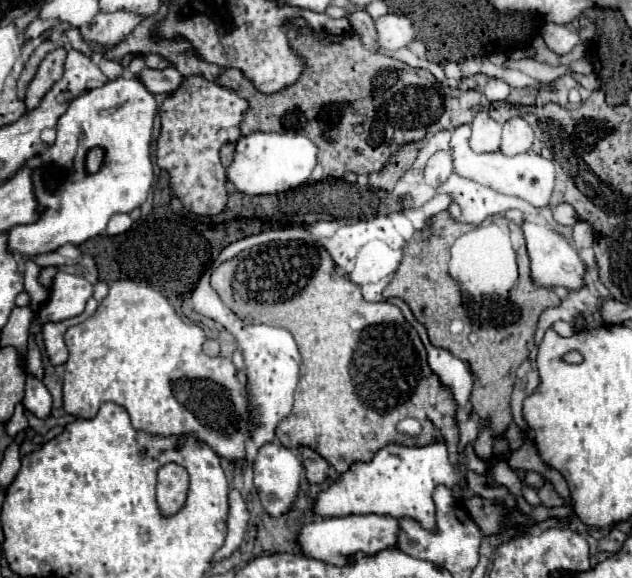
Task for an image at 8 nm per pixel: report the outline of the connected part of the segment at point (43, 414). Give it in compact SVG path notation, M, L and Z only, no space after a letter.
M28 374L28 388L26 388L26 396L24 396L24 402L26 408L38 416L38 418L48 418L50 416L50 410L52 410L52 396L48 392L48 388L42 384L40 378Z

